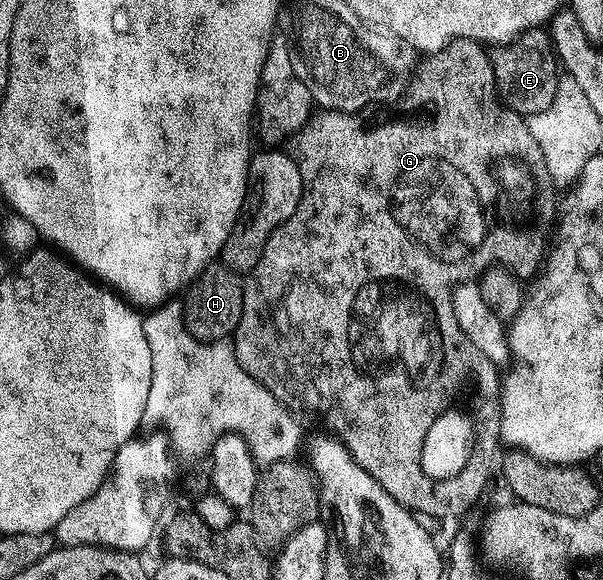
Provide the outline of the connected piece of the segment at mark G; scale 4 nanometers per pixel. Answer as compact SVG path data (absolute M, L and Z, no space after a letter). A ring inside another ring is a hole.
M461 38L461 39L460 39L460 40L451 40L451 41L449 41L449 42L448 42L448 44L447 44L447 45L446 45L446 46L444 46L444 47L443 47L443 48L442 48L442 49L441 49L441 50L437 50L437 51L436 51L436 52L432 52L432 53L430 53L430 54L427 54L427 55L424 55L424 56L423 56L423 57L422 57L422 59L420 59L420 60L419 60L419 61L418 61L418 64L417 64L417 67L416 67L416 69L415 69L415 71L414 71L414 73L413 73L413 75L412 75L412 78L411 78L411 81L409 81L409 83L408 83L408 84L407 84L407 89L406 89L406 90L405 90L405 91L403 91L403 95L402 95L402 96L400 96L400 97L399 97L399 99L398 99L398 100L396 100L396 101L394 101L394 104L393 104L393 107L392 107L392 108L395 108L395 109L393 109L393 110L392 110L392 112L379 112L379 111L383 111L383 110L376 110L376 109L375 109L375 108L374 108L374 107L370 107L370 108L361 108L361 109L359 109L359 111L357 111L357 112L337 112L337 111L334 111L334 110L319 110L319 111L316 111L316 112L315 112L315 113L314 113L314 115L312 115L312 117L311 117L311 119L309 119L309 120L307 120L307 121L306 121L306 122L305 122L305 124L304 124L304 125L303 125L303 126L301 126L301 128L300 128L300 129L299 129L299 131L298 131L298 132L296 132L296 133L295 133L295 134L294 134L294 136L293 136L293 139L292 139L292 140L291 140L291 141L290 141L290 144L289 144L289 151L290 151L290 153L291 153L291 155L292 155L292 156L294 156L294 157L295 157L295 161L296 161L296 162L297 162L297 166L298 166L298 167L299 167L299 169L300 169L300 170L301 170L301 178L302 178L302 179L303 179L303 193L302 193L302 194L301 194L301 202L300 202L300 203L299 203L299 205L298 205L298 206L297 206L297 210L296 210L296 211L295 211L295 212L294 212L294 214L292 214L292 215L291 215L291 217L290 217L290 218L288 218L288 220L286 220L286 222L285 222L285 223L284 223L284 224L282 224L282 225L281 225L281 226L277 226L277 230L273 230L273 234L269 234L269 238L268 238L268 239L267 239L267 241L266 241L266 242L265 242L265 250L261 250L261 258L257 258L257 266L253 266L253 267L252 267L252 268L251 268L251 270L250 270L250 272L248 272L248 273L246 273L246 276L245 276L245 279L244 279L244 280L243 280L243 301L242 301L242 302L241 302L241 322L237 322L237 326L236 326L236 327L235 327L235 330L234 330L234 333L233 333L233 347L234 347L234 349L235 349L235 357L236 357L236 358L237 358L237 362L241 362L241 366L242 366L242 367L243 367L243 368L244 368L244 370L246 370L246 371L247 371L247 372L248 372L248 374L249 374L249 375L251 375L251 377L253 377L253 378L254 378L254 379L255 379L255 380L256 380L256 381L257 381L257 382L261 382L261 383L262 383L262 384L266 384L266 385L267 385L267 387L268 387L268 388L270 388L270 389L272 389L272 390L274 390L274 391L275 391L275 392L276 392L276 393L279 393L279 394L282 394L282 395L283 395L283 396L284 396L284 397L287 397L287 396L292 396L292 398L293 398L293 399L295 399L295 400L300 400L300 402L301 402L301 403L303 403L303 404L304 404L304 406L305 406L305 407L307 407L307 408L308 408L308 410L309 410L309 411L311 411L311 412L316 412L316 414L317 414L317 415L319 415L319 416L320 416L320 418L321 418L321 419L323 419L323 420L324 420L324 422L325 422L325 423L327 423L327 428L326 428L326 431L327 431L327 432L328 432L328 433L331 433L331 434L334 434L334 435L335 435L335 436L336 436L336 437L338 437L338 439L340 439L340 440L342 440L342 441L343 441L343 445L344 445L344 446L346 446L346 448L347 448L347 449L349 449L349 450L350 450L350 452L351 452L351 455L352 455L352 456L354 456L354 457L355 457L355 459L356 459L356 460L358 460L358 461L359 461L359 463L360 463L360 464L362 464L362 465L363 465L363 467L364 467L364 468L366 468L366 469L367 469L367 472L368 472L368 473L369 473L369 474L373 474L373 478L377 478L377 482L381 482L381 486L385 486L385 490L386 490L386 491L387 491L387 492L388 492L388 493L389 493L389 494L390 494L390 495L391 495L391 496L392 496L392 497L393 497L393 499L394 499L394 500L396 500L396 501L397 501L397 502L401 502L401 503L402 503L402 504L403 504L403 505L404 505L404 506L406 506L406 508L409 508L409 509L411 509L411 511L412 511L412 512L414 512L414 513L416 513L416 514L418 514L418 515L419 515L419 516L420 516L420 517L423 517L423 518L428 518L428 517L427 517L427 516L432 516L432 518L433 518L433 519L435 519L435 520L455 520L455 519L457 519L457 518L458 518L458 516L463 516L463 515L465 515L465 514L466 514L466 512L467 512L467 511L469 511L469 510L470 510L470 508L471 508L471 507L473 507L473 506L474 506L474 504L475 504L475 503L477 503L477 502L478 502L478 500L479 500L479 499L481 499L481 498L482 498L482 496L483 496L483 487L485 487L485 486L486 486L486 484L487 484L487 479L489 479L489 478L490 478L490 476L491 476L491 467L493 467L493 466L494 466L494 464L495 464L495 447L497 447L497 446L498 446L498 447L500 447L500 444L501 444L501 437L500 437L500 435L499 435L499 393L500 393L500 391L501 391L501 372L499 372L499 371L500 371L500 369L499 369L499 368L498 368L498 367L497 367L497 366L496 366L496 364L494 364L494 363L493 363L493 362L492 362L492 360L490 360L490 359L489 359L489 358L485 358L485 354L481 354L481 350L477 350L477 346L473 346L473 342L469 342L469 338L465 338L465 330L461 330L461 326L457 326L457 318L456 318L456 317L455 317L455 315L454 315L454 314L453 314L453 298L452 298L452 297L451 297L451 290L452 290L452 288L454 288L454 287L455 287L455 285L456 285L456 284L458 284L458 282L460 282L460 281L466 281L466 280L467 280L467 279L470 279L470 278L478 278L478 277L480 277L480 276L482 276L482 274L483 274L483 272L484 272L484 270L485 270L485 269L486 269L486 268L487 268L487 267L488 267L488 266L490 266L490 265L491 265L491 264L506 264L506 265L507 265L507 267L508 267L508 268L510 268L510 269L511 269L511 271L512 271L512 272L514 272L514 273L515 273L515 275L516 275L516 276L518 276L518 277L520 277L520 278L531 278L531 277L534 277L534 276L535 276L535 275L536 275L536 273L538 273L538 272L539 272L539 271L540 271L540 268L541 268L541 265L542 265L542 264L543 264L543 263L544 263L544 260L545 260L545 253L546 253L546 252L547 252L547 251L548 251L548 248L549 248L549 241L550 241L550 240L551 240L551 239L552 239L552 236L553 236L553 225L554 225L554 224L555 224L555 223L556 223L556 220L557 220L557 196L556 196L556 200L555 200L555 192L557 192L557 186L556 186L556 185L555 185L555 183L554 183L554 182L552 182L552 181L551 181L551 175L550 175L550 174L549 174L549 166L545 166L545 154L541 154L541 146L537 146L537 138L533 138L533 134L529 134L529 126L528 126L528 125L527 125L527 121L526 121L526 119L524 119L524 117L522 117L522 116L520 116L520 115L519 115L519 113L517 113L517 112L515 112L515 111L513 111L513 110L512 110L512 109L511 109L511 108L508 108L508 107L507 107L507 105L506 105L506 104L504 104L504 103L503 103L503 101L502 101L502 100L500 100L500 98L499 98L499 91L497 91L497 90L496 90L496 88L495 88L495 75L494 75L494 74L493 74L493 66L492 66L492 65L491 65L491 58L490 58L490 55L489 55L489 52L488 52L488 49L487 49L487 48L486 48L486 47L484 47L484 45L483 45L483 44L482 44L482 43L480 43L480 41L479 41L479 40L478 40L478 39L473 39L473 40L470 40L470 39L469 39L469 38ZM470 376L472 376L472 378L473 378L473 379L475 379L475 380L476 380L476 382L477 382L477 383L479 383L479 400L480 400L480 402L481 402L481 403L483 403L483 404L479 404L479 405L477 405L477 406L476 406L476 408L475 408L475 412L476 412L476 414L477 414L477 415L479 415L479 416L480 416L480 418L481 418L481 419L483 419L483 420L478 420L478 419L476 419L476 420L475 420L475 421L474 421L474 440L473 440L473 442L472 442L472 452L471 452L471 453L470 453L470 454L469 454L469 458L468 458L468 461L467 461L467 462L466 462L466 464L465 464L465 468L464 468L464 469L463 469L463 470L461 470L461 472L460 472L460 473L459 473L459 474L457 474L457 476L456 476L456 477L451 477L451 478L445 478L445 479L444 479L444 480L434 480L434 479L433 479L433 478L431 478L431 477L430 477L430 476L429 476L429 475L427 475L427 474L425 474L425 470L423 470L423 469L422 469L422 447L423 447L423 446L424 446L424 445L425 445L425 436L426 436L426 434L427 434L427 433L428 433L428 432L429 432L429 428L430 428L430 426L431 426L431 425L433 425L433 422L435 422L435 421L437 421L437 418L438 418L438 416L439 416L439 415L441 415L441 414L442 414L442 413L443 413L443 412L445 412L445 411L446 411L446 410L448 410L448 409L450 409L450 408L451 408L451 407L452 407L452 405L454 405L454 404L455 404L455 403L456 403L456 402L454 402L454 400L455 400L455 395L457 395L457 394L458 394L458 392L459 392L459 391L461 391L461 390L462 390L462 388L463 388L463 383L465 383L465 382L466 382L466 380L467 380L467 379L469 379L469 378L470 378Z

